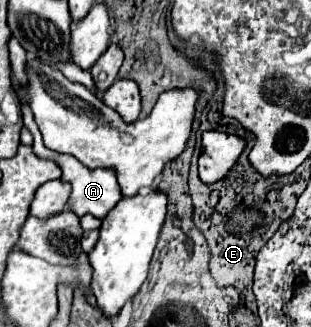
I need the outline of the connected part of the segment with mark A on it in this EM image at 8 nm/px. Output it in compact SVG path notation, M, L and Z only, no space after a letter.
M21 107L21 111L23 111L25 127L31 131L31 135L35 135L33 153L35 153L37 157L41 157L41 159L55 161L55 163L61 167L61 171L63 171L61 179L63 179L63 181L69 181L69 183L73 185L73 191L71 191L71 197L69 197L67 205L69 205L79 217L83 217L85 213L91 213L91 215L95 215L97 219L103 219L103 217L107 215L107 211L111 211L111 207L115 207L117 201L123 197L121 191L119 191L117 179L115 179L115 171L111 171L111 169L87 169L87 167L83 167L75 157L63 155L63 153L57 153L57 151L51 151L49 147L43 147L43 139L41 139L41 135L39 135L39 127L35 127L35 123L33 123L33 113L31 113L31 109Z

